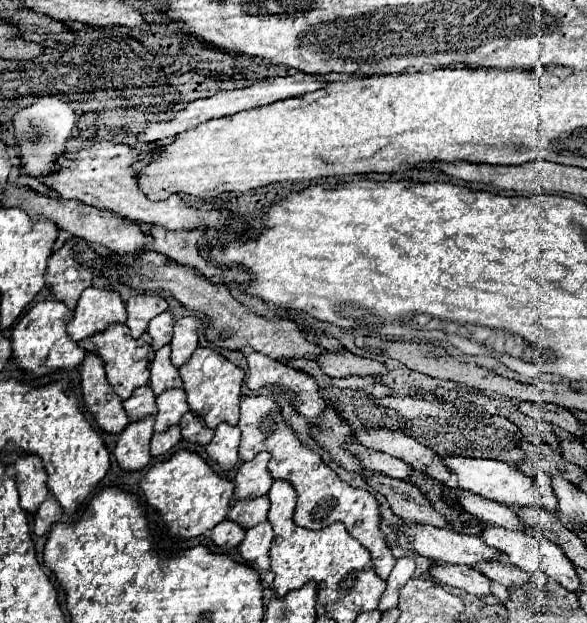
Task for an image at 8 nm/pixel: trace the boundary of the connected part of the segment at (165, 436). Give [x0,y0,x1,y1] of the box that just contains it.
[151,425,181,455]

